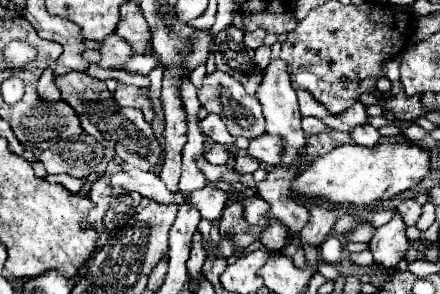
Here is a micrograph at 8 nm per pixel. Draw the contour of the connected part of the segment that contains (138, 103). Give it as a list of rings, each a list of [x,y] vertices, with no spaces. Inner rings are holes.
[[[120,83],[114,93],[114,101],[122,107],[136,107],[144,113],[144,119],[148,123],[154,121],[154,109],[152,109],[152,101],[148,97],[148,89],[138,89],[138,87]]]

